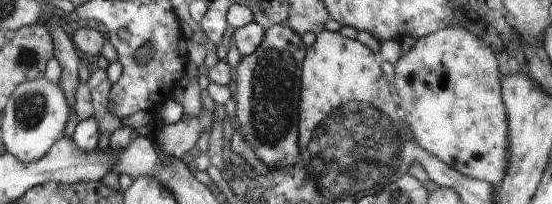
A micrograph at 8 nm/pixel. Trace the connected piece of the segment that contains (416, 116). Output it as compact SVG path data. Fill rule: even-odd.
M449 25L420 38L394 65L395 99L406 115L411 139L448 168L494 186L508 170L508 112L501 94L501 73L490 46L466 28Z

